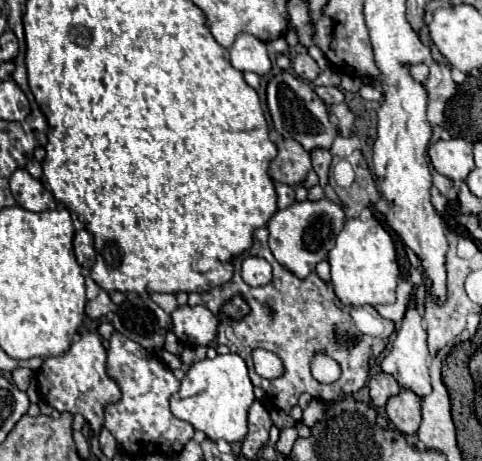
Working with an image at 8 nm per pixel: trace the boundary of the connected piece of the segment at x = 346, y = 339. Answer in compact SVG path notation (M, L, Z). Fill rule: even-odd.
M266 228L256 230L252 248L248 248L244 254L240 254L234 260L234 276L232 276L230 282L226 282L222 286L216 286L212 290L200 292L200 294L192 292L188 296L188 304L190 306L202 304L208 310L212 310L214 314L218 314L222 304L226 300L230 300L232 296L236 296L236 294L246 298L246 302L250 304L250 314L246 318L242 318L242 320L222 320L220 326L218 326L218 342L226 344L230 348L230 352L236 352L238 356L244 358L244 362L248 364L248 372L250 372L252 384L264 388L264 392L272 398L272 402L284 412L290 412L290 408L298 402L298 396L302 392L308 392L312 398L324 400L324 402L334 402L344 394L358 392L368 380L370 366L376 362L376 358L386 348L390 332L394 332L394 322L392 320L384 320L372 306L368 306L368 310L366 310L374 318L372 332L368 332L368 330L360 332L356 328L356 324L354 324L354 318L352 318L356 308L342 304L336 298L336 294L332 292L332 284L330 284L330 306L328 306L328 284L324 280L320 280L316 272L312 272L308 278L296 278L292 272L284 270L274 260L272 252L268 248L268 232L266 232ZM246 256L262 256L272 264L274 278L272 278L270 284L260 286L260 288L252 288L242 280L240 262ZM254 348L264 348L264 350L270 350L270 352L278 354L282 358L282 362L284 362L286 372L276 380L260 378L254 372L254 364L252 364L252 356L250 356ZM316 350L322 350L324 354L328 354L328 356L332 356L334 360L340 362L342 378L338 382L320 384L320 382L316 382L312 378L310 360L316 354Z

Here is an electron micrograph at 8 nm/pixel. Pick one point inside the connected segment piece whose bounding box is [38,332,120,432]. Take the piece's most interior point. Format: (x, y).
(77, 381)

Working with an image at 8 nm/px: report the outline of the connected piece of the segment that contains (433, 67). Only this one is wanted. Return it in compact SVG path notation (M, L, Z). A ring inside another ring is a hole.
M432 62L430 64L430 76L426 80L426 90L430 100L448 100L456 92L456 82L452 80L452 66Z

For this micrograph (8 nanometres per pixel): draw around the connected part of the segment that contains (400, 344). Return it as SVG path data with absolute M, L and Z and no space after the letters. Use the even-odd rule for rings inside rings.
M412 288L410 292L410 300L414 302L414 306L408 306L406 308L406 314L400 322L400 328L396 332L396 340L392 342L392 348L388 352L388 356L382 360L382 372L390 374L396 378L396 382L404 388L410 388L414 390L420 398L424 398L426 394L432 392L432 386L430 386L430 374L428 374L428 364L430 364L430 352L428 352L428 332L424 330L422 326L422 312L420 308L424 306L424 296L416 296L418 288Z

